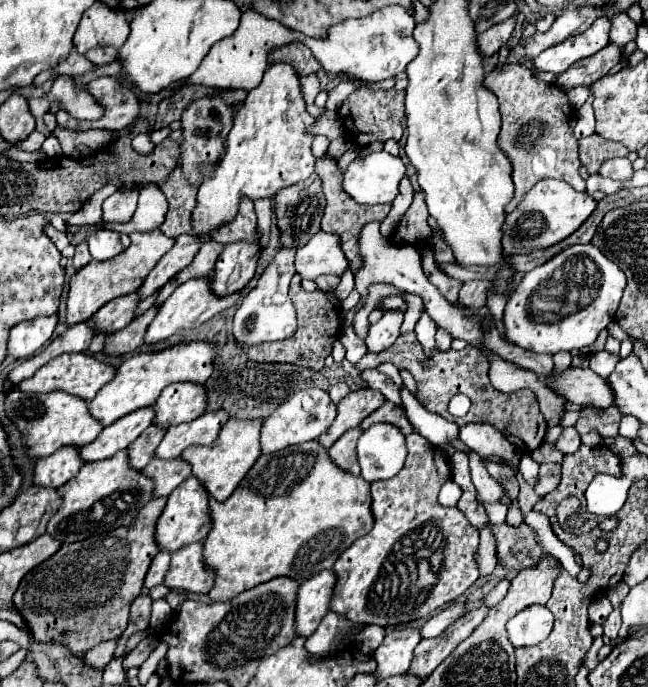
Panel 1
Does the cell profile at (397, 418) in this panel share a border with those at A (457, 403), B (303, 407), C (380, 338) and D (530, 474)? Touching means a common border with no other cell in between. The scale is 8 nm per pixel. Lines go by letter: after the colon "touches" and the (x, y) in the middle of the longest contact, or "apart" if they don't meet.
A: apart
B: apart
C: apart
D: apart

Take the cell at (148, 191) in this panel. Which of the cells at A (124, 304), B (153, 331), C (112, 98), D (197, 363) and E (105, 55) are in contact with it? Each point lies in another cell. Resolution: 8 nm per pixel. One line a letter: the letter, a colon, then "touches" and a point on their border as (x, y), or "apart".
A: apart
B: apart
C: apart
D: apart
E: apart

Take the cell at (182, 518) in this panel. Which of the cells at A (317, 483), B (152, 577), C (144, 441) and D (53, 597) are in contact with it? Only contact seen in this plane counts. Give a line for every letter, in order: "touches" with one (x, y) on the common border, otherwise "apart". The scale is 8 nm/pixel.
A: touches (209, 517)
B: touches (166, 550)
C: apart
D: touches (156, 524)

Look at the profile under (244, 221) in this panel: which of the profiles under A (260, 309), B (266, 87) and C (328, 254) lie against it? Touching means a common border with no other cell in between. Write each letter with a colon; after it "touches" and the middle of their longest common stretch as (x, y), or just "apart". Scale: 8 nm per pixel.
A: apart
B: touches (234, 217)
C: apart

